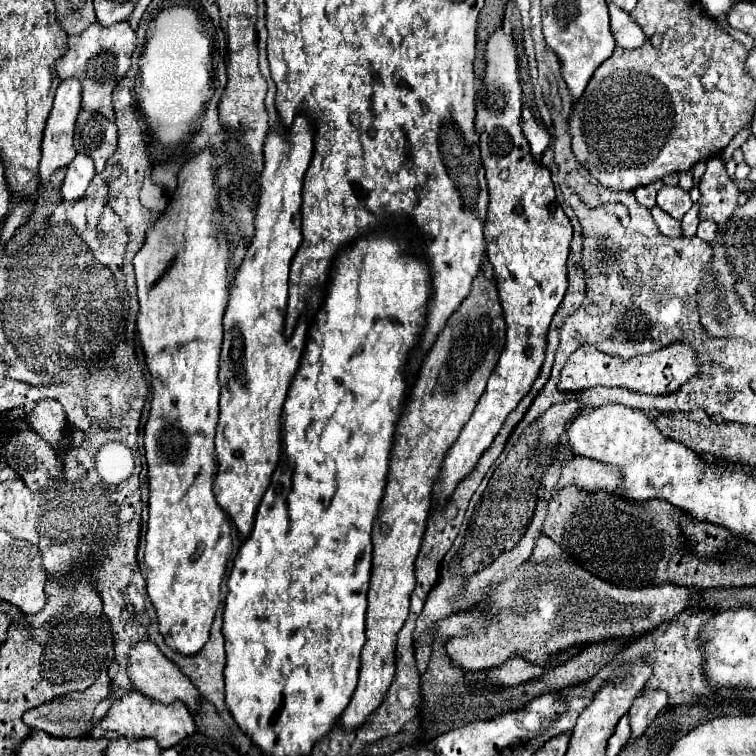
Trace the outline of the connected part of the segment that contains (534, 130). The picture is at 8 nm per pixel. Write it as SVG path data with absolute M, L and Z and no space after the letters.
M528 107L522 109L522 131L532 147L532 155L538 159L544 149L550 145L550 133L546 131L546 127L542 123L538 123L532 115L532 111Z

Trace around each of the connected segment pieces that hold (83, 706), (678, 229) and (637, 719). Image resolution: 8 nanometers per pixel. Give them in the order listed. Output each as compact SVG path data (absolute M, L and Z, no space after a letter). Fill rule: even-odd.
M102 673L86 691L80 691L80 693L72 693L70 695L70 701L68 697L56 697L52 699L50 703L44 703L40 707L34 707L30 711L24 713L24 723L30 727L30 729L40 729L40 731L46 731L54 737L86 737L90 731L92 731L92 713L94 713L94 707L102 701L102 699L108 699L110 697L110 677L108 673Z
M652 207L650 211L652 211L652 217L654 217L658 229L660 229L664 235L668 235L668 237L682 237L682 225L680 225L678 219L674 219L672 215L664 213L664 211L658 209L658 207Z
M644 689L638 695L638 699L632 703L632 709L628 711L630 729L632 729L632 735L630 735L628 741L634 741L640 735L644 735L644 731L654 721L654 717L658 715L658 711L664 709L666 705L668 705L668 695L664 691Z

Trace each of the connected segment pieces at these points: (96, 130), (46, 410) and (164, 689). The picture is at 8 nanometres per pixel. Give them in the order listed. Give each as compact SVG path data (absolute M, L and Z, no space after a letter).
M80 111L76 119L74 147L78 153L90 155L96 171L102 173L108 157L116 149L116 125L100 113Z
M40 399L26 415L28 425L36 431L44 441L48 441L54 449L62 445L66 433L66 413L62 405L54 399Z
M144 641L144 643L138 643L130 649L130 661L128 661L128 677L132 679L132 685L142 691L146 697L150 699L156 699L160 703L172 703L176 699L184 701L186 707L190 709L190 713L196 713L198 705L200 705L200 691L188 681L188 677L184 677L184 673L180 673L180 667L166 659L162 655L162 651L150 643L150 641Z

